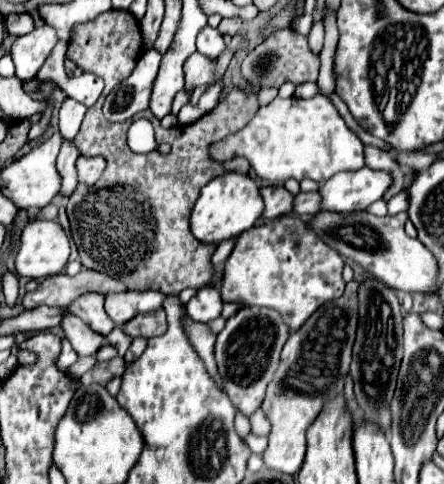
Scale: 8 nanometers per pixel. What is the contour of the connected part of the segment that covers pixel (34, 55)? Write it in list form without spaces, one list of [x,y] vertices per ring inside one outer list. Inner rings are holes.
[[[48,24],[34,28],[30,34],[18,36],[10,48],[10,56],[16,64],[16,78],[30,80],[38,74],[46,58],[58,44],[56,30]]]

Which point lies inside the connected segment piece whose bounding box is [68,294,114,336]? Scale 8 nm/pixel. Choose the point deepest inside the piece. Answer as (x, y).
(90, 307)

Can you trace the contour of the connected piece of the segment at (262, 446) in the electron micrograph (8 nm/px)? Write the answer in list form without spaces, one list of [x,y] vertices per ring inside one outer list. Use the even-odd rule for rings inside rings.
[[[250,434],[250,436],[246,436],[244,440],[246,440],[246,444],[250,446],[250,450],[252,450],[254,454],[264,454],[264,450],[268,448],[268,438],[266,438],[266,436]]]

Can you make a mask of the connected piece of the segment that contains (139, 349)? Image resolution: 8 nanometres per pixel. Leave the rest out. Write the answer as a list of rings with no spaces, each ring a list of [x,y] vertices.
[[[134,338],[132,344],[130,344],[130,348],[128,348],[128,352],[124,354],[124,360],[126,360],[126,362],[136,360],[136,358],[144,352],[144,348],[146,348],[146,340],[144,340],[144,338]]]

